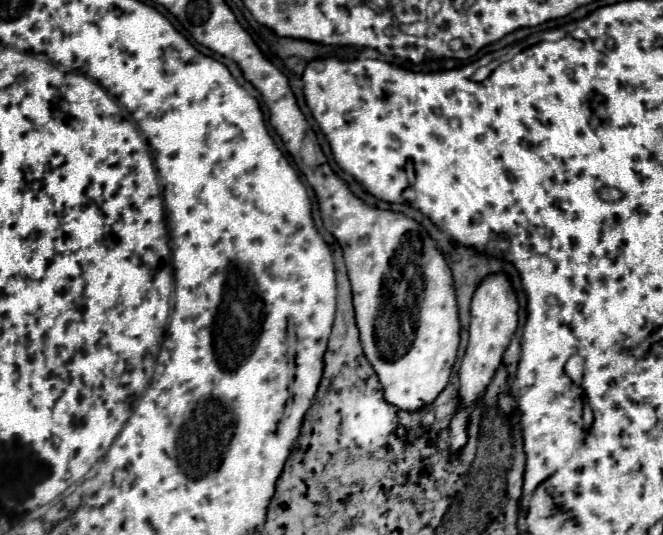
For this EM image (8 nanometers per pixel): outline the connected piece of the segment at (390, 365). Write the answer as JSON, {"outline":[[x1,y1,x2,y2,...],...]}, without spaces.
{"outline":[[328,166,306,170,304,176,316,192,324,226,334,234,344,250,362,348,376,374,380,376,386,402,410,412,422,408,424,404,430,404,448,384,460,344,456,286,452,280,452,270,436,248,436,240,432,240,422,224,414,218,402,212,368,206,364,200,352,194,348,184,338,178]]}

